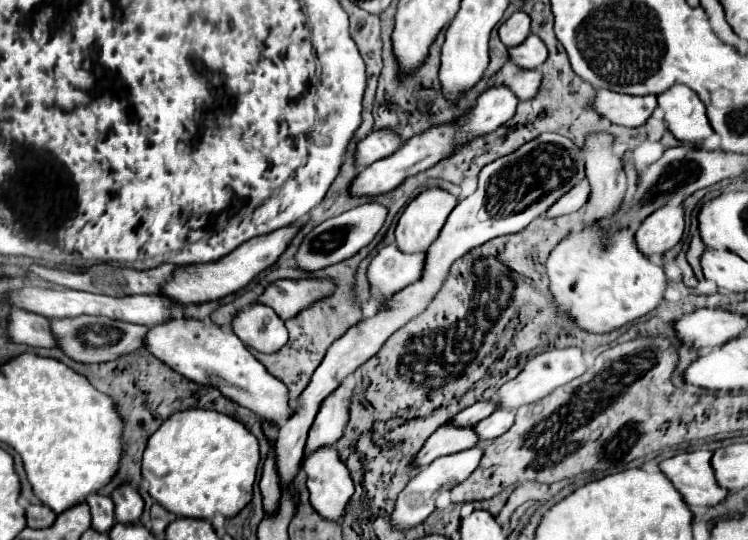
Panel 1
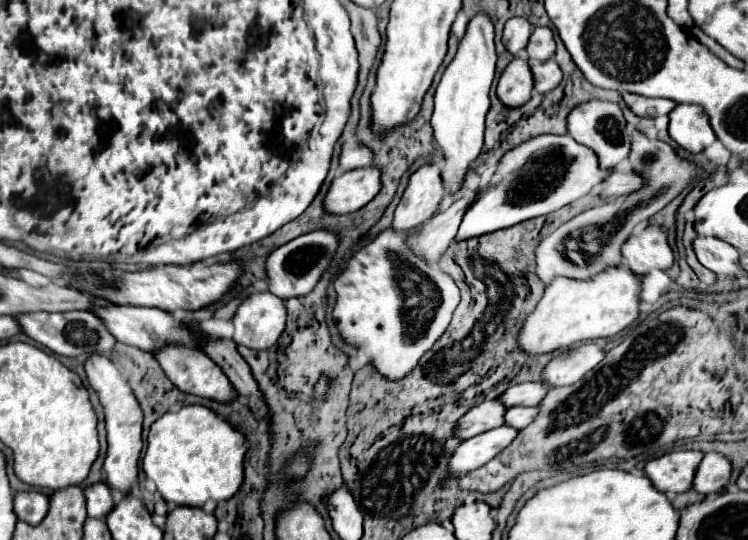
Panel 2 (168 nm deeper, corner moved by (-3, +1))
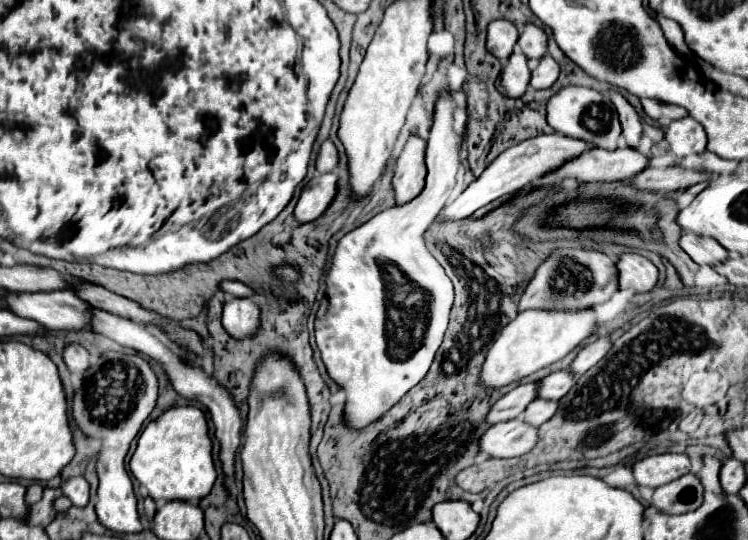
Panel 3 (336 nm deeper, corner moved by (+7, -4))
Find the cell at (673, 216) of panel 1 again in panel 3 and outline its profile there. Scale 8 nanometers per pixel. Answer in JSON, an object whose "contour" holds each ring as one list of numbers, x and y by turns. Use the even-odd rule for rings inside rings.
{"contour":[[635,252,621,254,617,268,621,288,635,288,637,292,647,292,657,284,657,266,641,254]]}

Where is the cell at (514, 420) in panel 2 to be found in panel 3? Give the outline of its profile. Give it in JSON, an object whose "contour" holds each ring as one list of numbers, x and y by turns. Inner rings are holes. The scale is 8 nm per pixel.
{"contour":[[533,400,525,412,521,412,519,420,523,420,529,426,539,426,545,420,549,420,549,416,553,416,553,412,557,412,557,402,549,402,549,400]]}

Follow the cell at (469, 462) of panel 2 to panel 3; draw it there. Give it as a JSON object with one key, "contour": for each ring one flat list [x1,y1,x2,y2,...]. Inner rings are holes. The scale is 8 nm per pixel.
{"contour":[[515,418,491,426,479,438,479,452,489,458,513,458,529,452,535,442,537,428]]}

